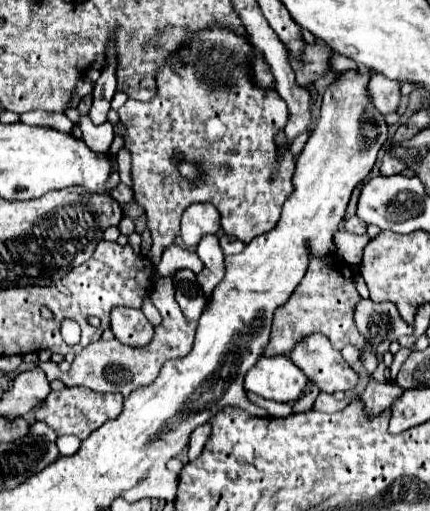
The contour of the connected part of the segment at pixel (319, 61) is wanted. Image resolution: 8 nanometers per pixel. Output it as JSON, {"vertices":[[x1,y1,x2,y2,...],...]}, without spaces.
{"vertices":[[319,42,319,44,313,44,313,46,305,44,303,60,295,60,293,56,289,56,291,66,295,70,295,76,297,76,297,84,309,86,317,78,321,78,327,72,329,54,331,54,331,48]]}

